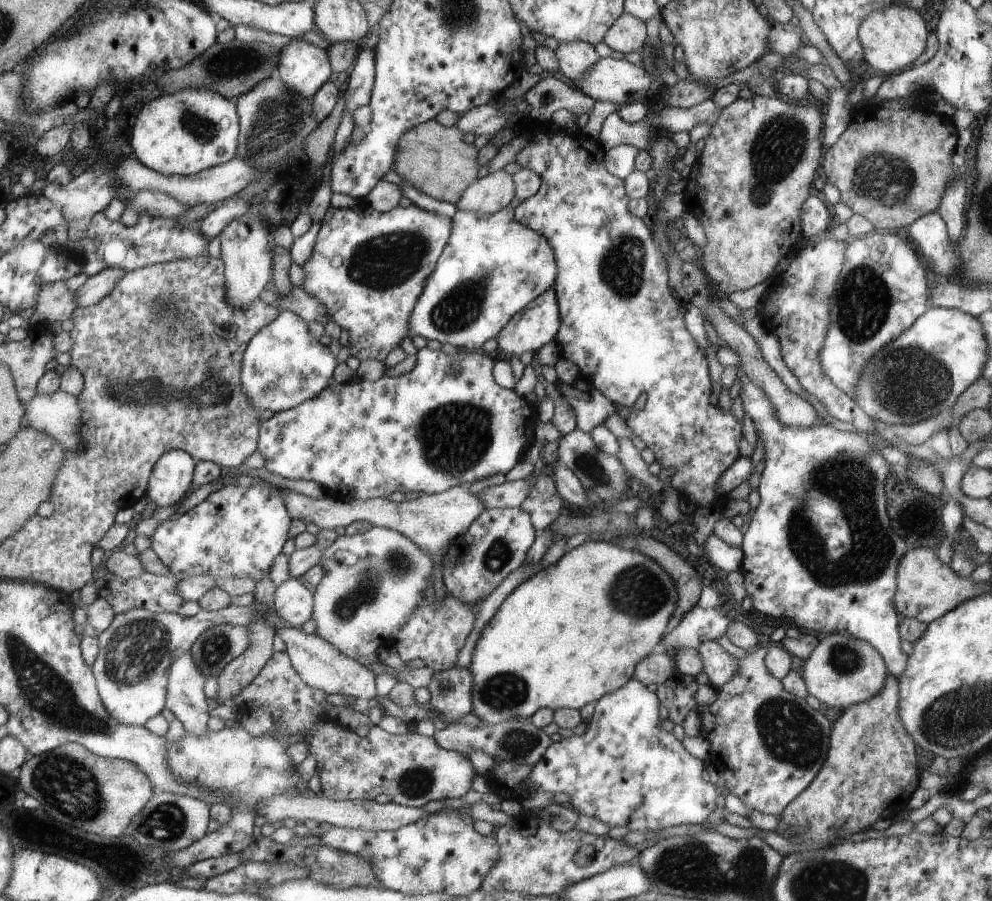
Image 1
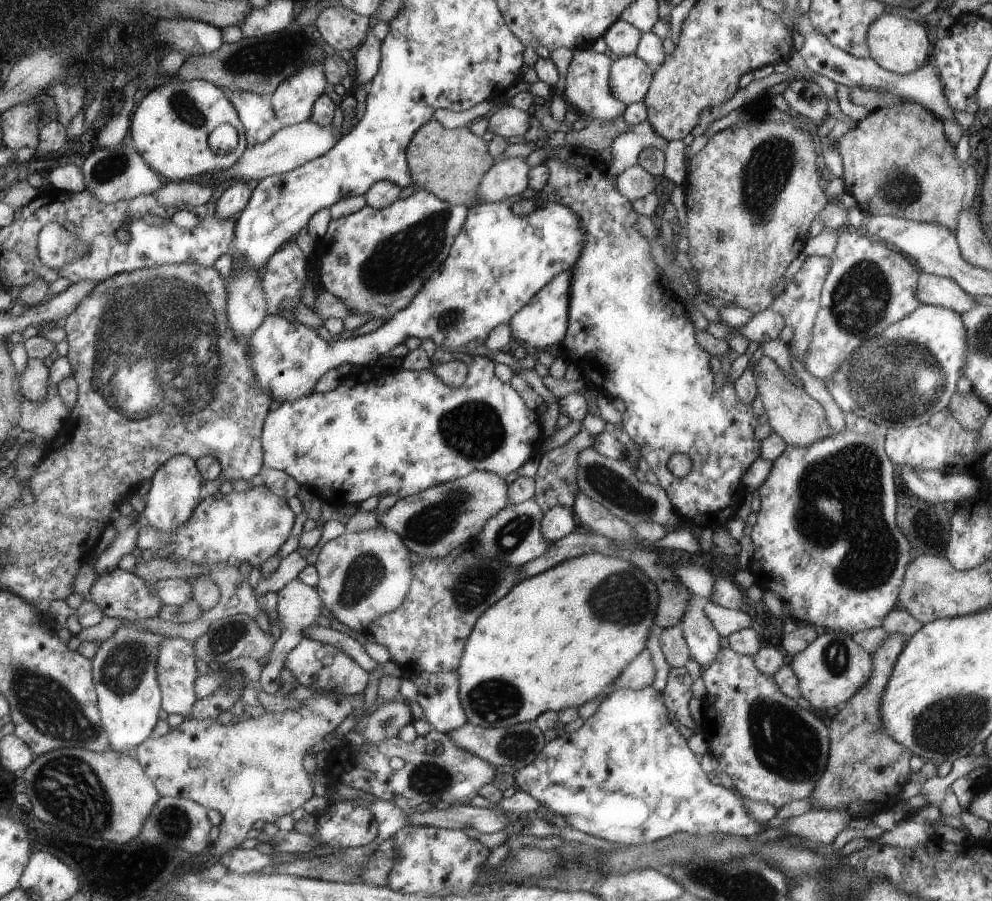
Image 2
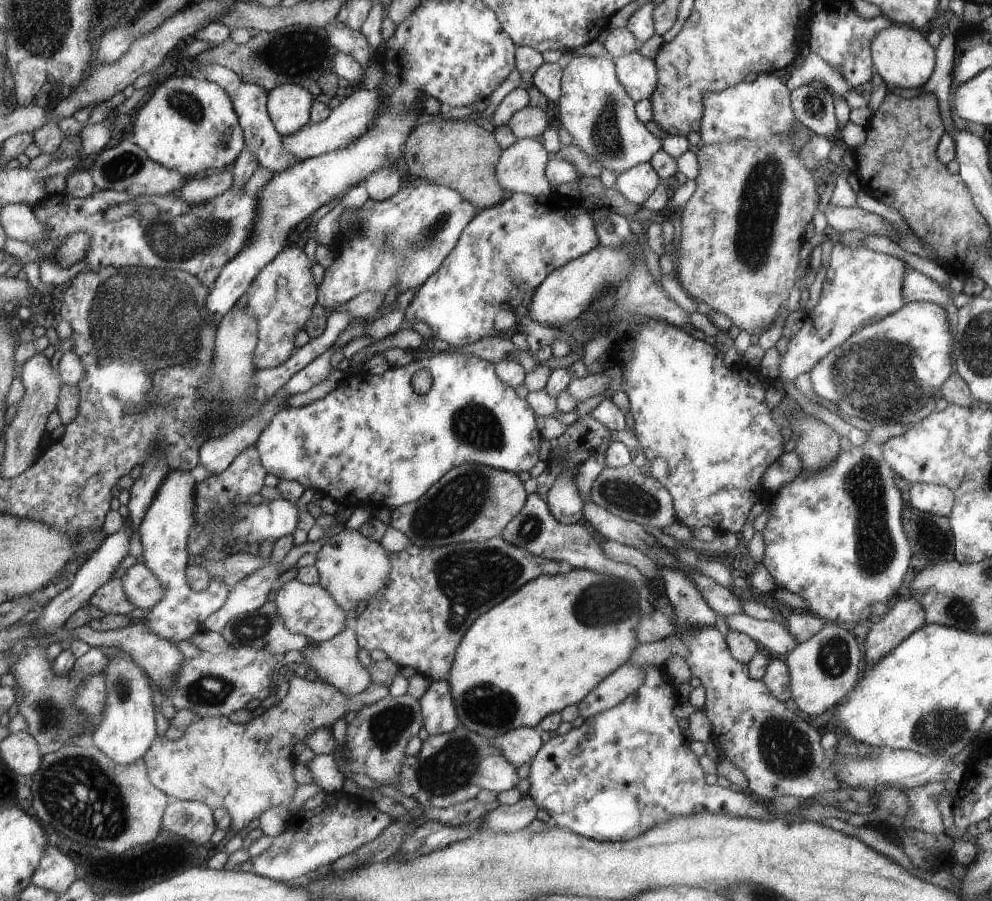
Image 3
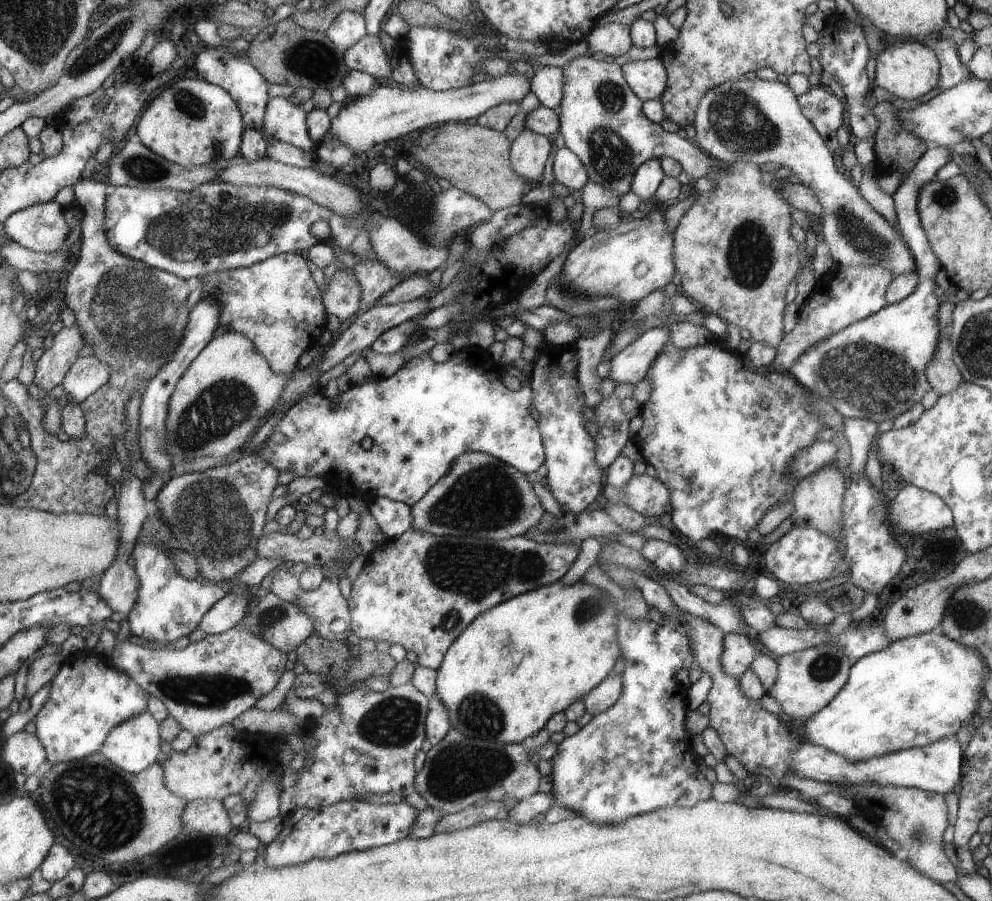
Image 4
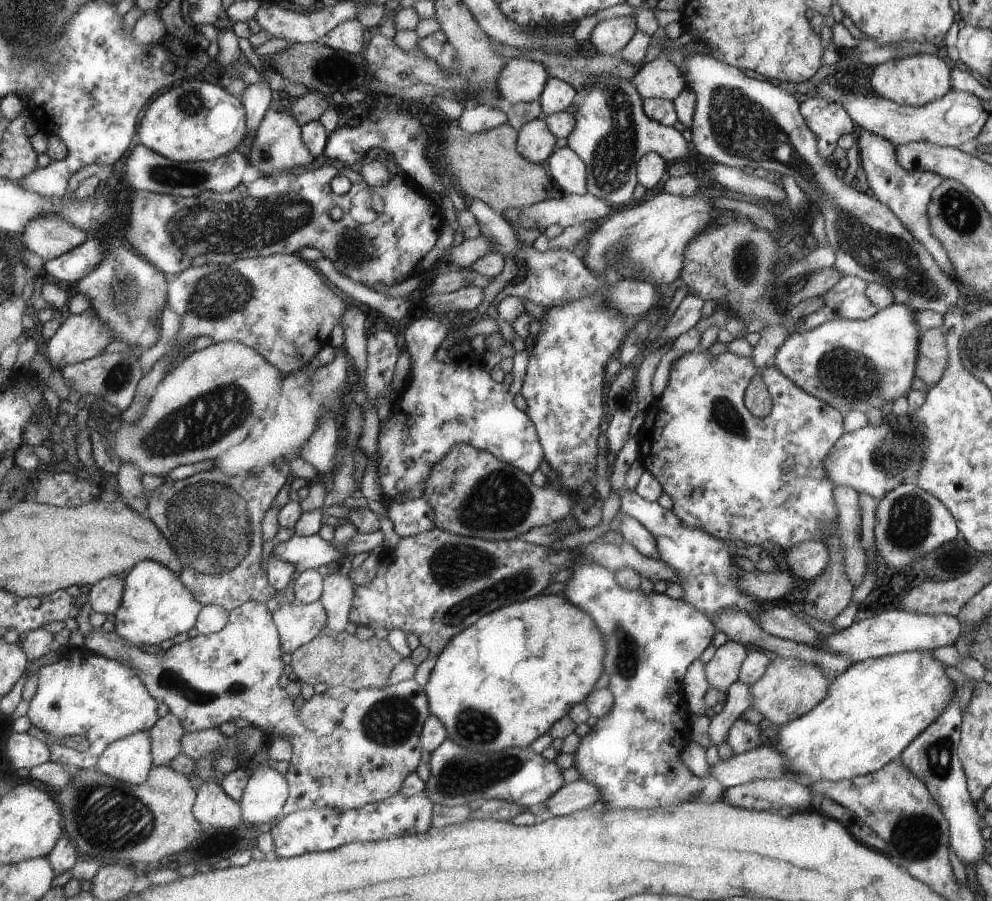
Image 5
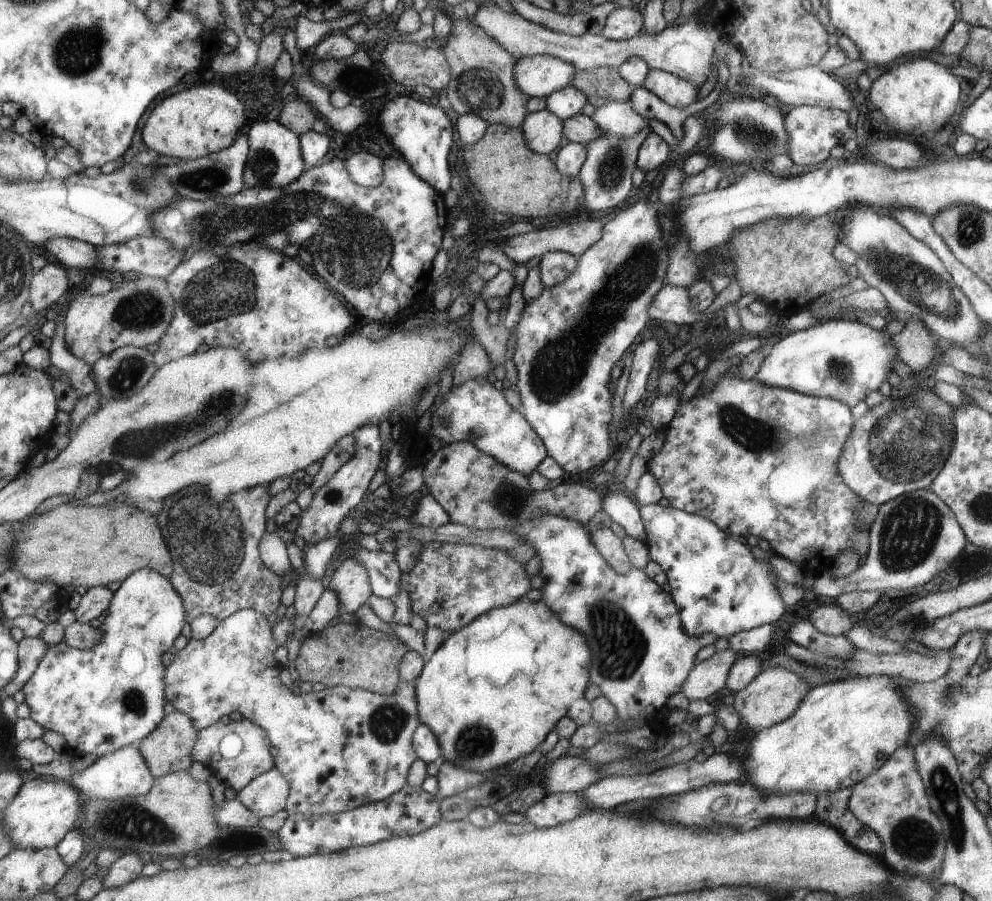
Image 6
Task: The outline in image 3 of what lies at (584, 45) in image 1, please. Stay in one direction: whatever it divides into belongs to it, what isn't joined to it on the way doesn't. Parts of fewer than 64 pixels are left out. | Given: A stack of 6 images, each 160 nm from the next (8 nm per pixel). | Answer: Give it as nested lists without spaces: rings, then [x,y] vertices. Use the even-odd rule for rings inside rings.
[[[575,56],[562,69],[560,95],[556,100],[557,120],[571,136],[572,142],[581,152],[595,158],[602,168],[618,172],[631,168],[633,165],[648,162],[653,153],[661,148],[661,139],[655,138],[646,129],[644,123],[636,117],[632,98],[625,92],[624,86],[617,80],[615,62],[611,59],[591,56]]]

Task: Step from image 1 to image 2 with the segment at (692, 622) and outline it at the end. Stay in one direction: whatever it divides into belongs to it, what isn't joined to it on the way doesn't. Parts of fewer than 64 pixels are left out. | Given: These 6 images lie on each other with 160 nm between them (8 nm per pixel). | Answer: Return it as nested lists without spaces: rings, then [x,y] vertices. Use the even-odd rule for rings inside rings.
[[[703,602],[702,611],[721,637],[745,627],[755,626],[747,613],[737,609],[726,609],[713,603]]]

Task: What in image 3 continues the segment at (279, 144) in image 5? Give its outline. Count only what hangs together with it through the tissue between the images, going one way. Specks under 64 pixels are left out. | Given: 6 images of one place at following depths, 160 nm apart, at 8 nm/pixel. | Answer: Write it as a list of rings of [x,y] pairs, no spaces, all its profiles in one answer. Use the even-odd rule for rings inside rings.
[[[285,83],[268,92],[268,117],[280,136],[296,133],[303,125],[311,122],[313,100],[305,84]]]

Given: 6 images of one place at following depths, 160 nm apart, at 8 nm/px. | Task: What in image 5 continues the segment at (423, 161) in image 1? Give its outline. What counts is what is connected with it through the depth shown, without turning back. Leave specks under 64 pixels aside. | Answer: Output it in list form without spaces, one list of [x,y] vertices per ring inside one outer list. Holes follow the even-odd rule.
[[[507,122],[485,132],[468,133],[458,125],[441,130],[441,152],[449,164],[449,171],[460,184],[469,200],[479,199],[496,212],[515,207],[526,207],[545,199],[558,199],[564,194],[544,164],[532,163],[516,149],[518,132]]]

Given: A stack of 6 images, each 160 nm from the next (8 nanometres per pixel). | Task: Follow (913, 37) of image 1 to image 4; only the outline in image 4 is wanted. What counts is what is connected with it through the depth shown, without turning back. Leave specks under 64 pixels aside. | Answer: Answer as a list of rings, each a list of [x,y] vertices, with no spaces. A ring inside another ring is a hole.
[[[917,41],[894,42],[876,54],[873,87],[883,88],[905,100],[913,100],[931,90],[939,78],[939,64],[935,53]]]

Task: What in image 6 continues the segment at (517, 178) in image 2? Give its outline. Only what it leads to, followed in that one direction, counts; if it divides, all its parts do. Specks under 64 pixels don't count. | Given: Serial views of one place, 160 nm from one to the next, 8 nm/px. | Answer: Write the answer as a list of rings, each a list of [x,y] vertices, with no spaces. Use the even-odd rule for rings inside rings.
[[[543,109],[525,115],[520,128],[529,150],[549,156],[549,152],[557,148],[561,140],[561,128],[564,126],[560,118]]]

